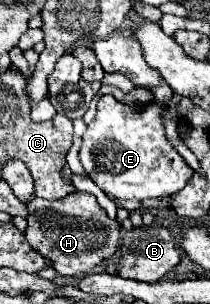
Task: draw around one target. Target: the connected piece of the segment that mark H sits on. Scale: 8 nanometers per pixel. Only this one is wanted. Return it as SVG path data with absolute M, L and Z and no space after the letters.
M74 191L58 201L34 197L26 203L26 209L28 209L28 227L24 231L24 237L36 251L54 261L54 269L60 275L70 277L88 273L90 269L110 259L118 251L120 223L112 221L106 215L106 211L98 205L96 197L90 193Z

